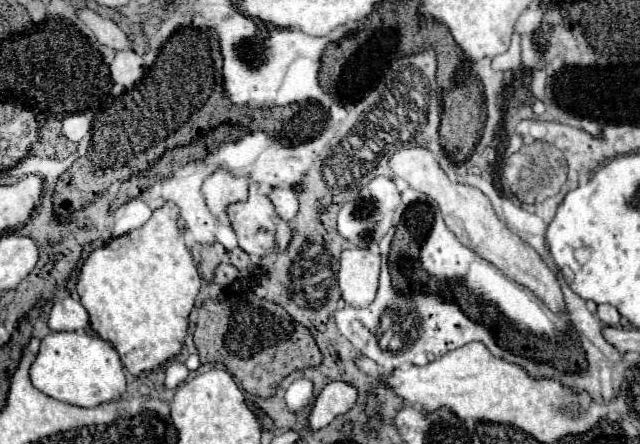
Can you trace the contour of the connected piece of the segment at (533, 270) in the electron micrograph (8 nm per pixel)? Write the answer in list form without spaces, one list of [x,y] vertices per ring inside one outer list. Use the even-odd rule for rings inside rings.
[[[418,144],[418,146],[402,146],[390,156],[390,168],[396,176],[404,178],[414,190],[420,190],[428,196],[432,196],[442,210],[446,226],[458,236],[458,240],[472,248],[476,254],[480,254],[484,260],[492,262],[498,270],[502,270],[506,276],[516,280],[518,284],[530,288],[538,298],[546,302],[546,306],[552,312],[560,312],[564,308],[562,302],[562,290],[556,280],[556,272],[552,272],[542,258],[528,246],[524,244],[516,234],[512,234],[506,224],[496,216],[492,202],[474,186],[466,186],[460,182],[450,182],[442,166],[436,162],[434,154]]]

